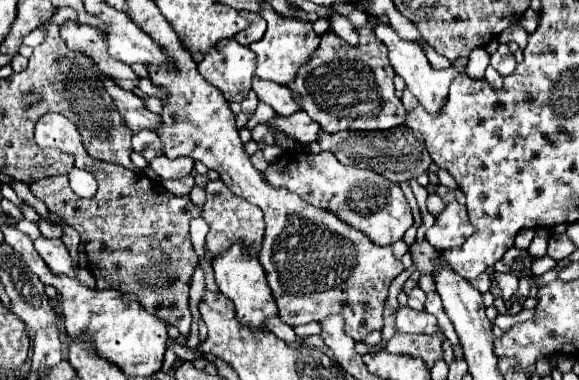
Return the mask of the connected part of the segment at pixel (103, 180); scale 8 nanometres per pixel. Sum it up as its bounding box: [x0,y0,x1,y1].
[29,112,201,336]

